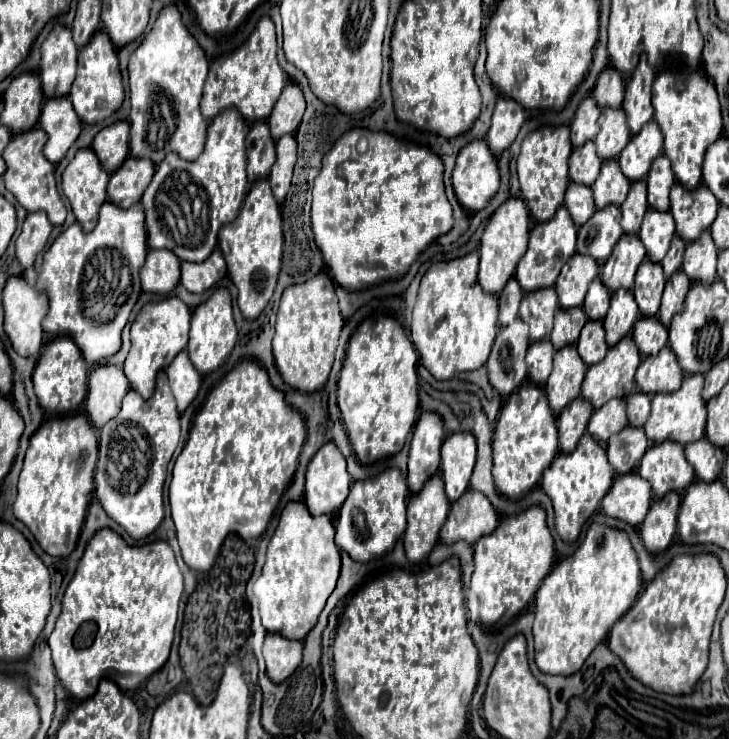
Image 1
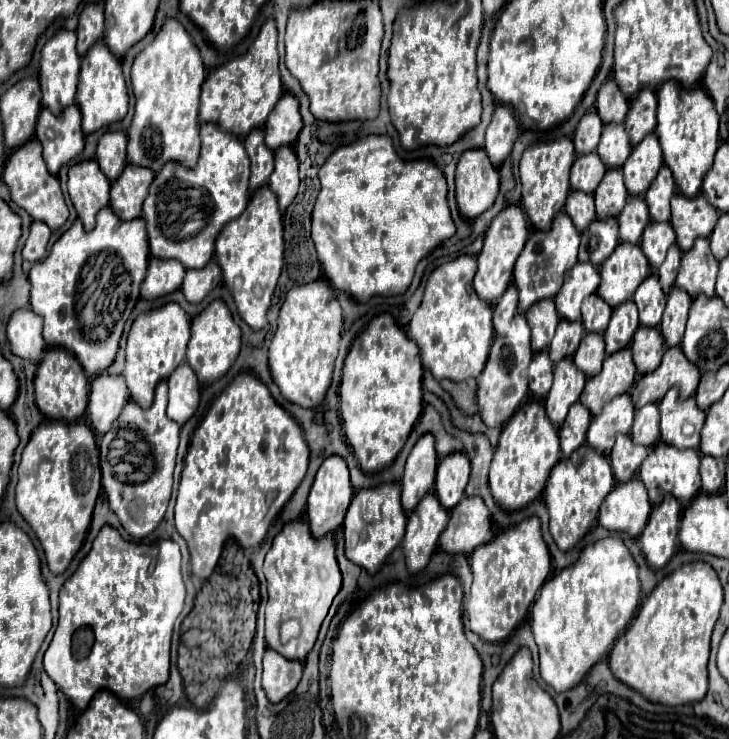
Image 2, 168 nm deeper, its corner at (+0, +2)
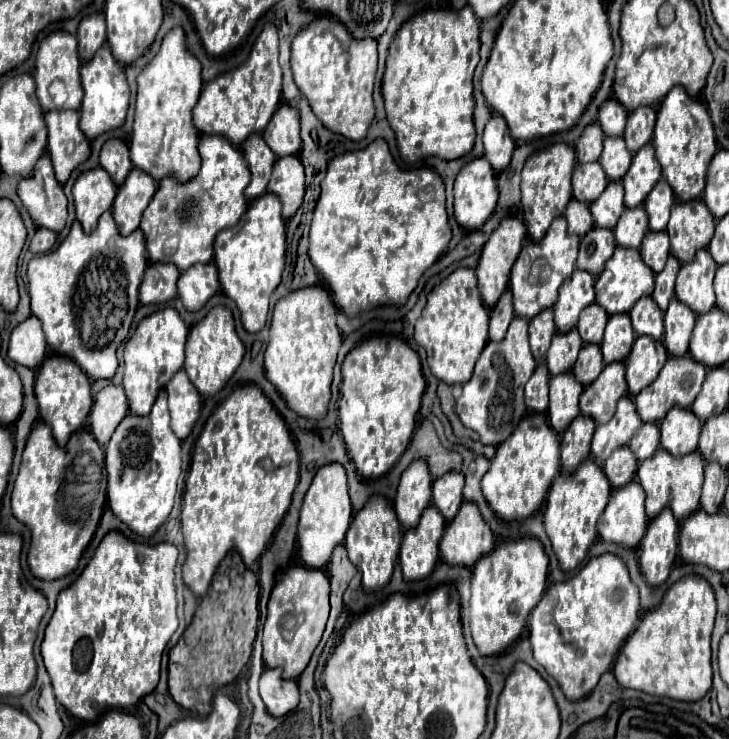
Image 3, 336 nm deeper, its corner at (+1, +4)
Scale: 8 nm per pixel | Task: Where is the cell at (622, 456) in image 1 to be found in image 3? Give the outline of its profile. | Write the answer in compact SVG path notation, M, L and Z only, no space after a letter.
M620 446L618 450L614 450L610 458L604 462L604 472L612 488L620 488L628 484L634 478L636 468L638 468L638 460L634 458L634 454L630 454L628 446Z

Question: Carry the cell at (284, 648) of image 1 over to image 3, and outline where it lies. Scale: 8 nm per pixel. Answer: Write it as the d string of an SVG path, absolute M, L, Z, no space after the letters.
M266 668L260 676L260 696L272 716L284 716L286 712L290 712L298 706L298 684L296 684L296 680L284 678L278 670Z

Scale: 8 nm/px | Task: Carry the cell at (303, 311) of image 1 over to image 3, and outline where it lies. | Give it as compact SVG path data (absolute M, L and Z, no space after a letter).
M308 286L290 292L274 306L270 324L270 342L264 354L266 378L276 386L288 406L304 416L318 420L326 414L330 402L332 368L342 336L336 326L336 306L328 290Z

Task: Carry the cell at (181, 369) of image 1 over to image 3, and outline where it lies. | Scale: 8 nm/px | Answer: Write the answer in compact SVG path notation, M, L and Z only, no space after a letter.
M178 370L166 386L168 392L168 408L172 416L172 428L180 440L184 440L194 422L200 416L200 394L190 386L190 380L182 370Z

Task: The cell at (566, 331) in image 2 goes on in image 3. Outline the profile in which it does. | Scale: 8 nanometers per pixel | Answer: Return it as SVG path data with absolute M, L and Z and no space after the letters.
M576 328L570 332L564 332L564 334L556 332L554 342L552 342L550 350L546 352L546 366L548 366L550 374L562 374L562 372L572 370L582 344L584 342Z

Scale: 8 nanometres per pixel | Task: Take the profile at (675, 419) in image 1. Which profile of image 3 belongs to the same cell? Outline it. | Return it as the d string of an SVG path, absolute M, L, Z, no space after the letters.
M674 406L660 422L662 432L662 446L672 456L684 456L696 450L698 436L700 436L700 420L690 412L690 408Z

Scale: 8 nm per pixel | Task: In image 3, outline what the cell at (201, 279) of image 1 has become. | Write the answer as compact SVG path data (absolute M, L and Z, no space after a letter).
M194 264L178 278L178 296L188 310L198 310L220 288L218 270L210 264Z

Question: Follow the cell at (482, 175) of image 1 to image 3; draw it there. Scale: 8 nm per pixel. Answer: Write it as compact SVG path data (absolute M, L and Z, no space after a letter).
M484 156L462 166L454 180L454 214L464 230L476 230L490 218L498 200L496 172Z

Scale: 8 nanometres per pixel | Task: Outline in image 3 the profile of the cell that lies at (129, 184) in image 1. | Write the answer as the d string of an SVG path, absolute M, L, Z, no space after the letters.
M138 168L130 170L130 174L126 176L126 182L118 188L118 194L112 206L112 214L122 236L128 236L132 230L140 226L142 212L152 200L156 188L158 188L156 180L150 178L150 174Z

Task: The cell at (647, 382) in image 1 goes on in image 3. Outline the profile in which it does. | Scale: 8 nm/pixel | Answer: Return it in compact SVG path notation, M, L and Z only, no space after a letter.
M670 356L664 368L660 370L658 378L650 386L646 386L640 394L636 394L634 398L636 412L640 414L642 422L656 422L656 420L662 420L662 416L666 416L666 412L676 404L690 408L702 388L704 378L706 378L706 368L694 362L690 356Z

